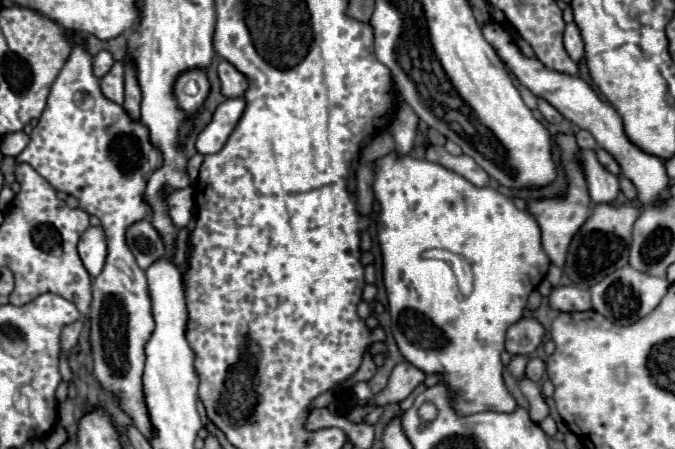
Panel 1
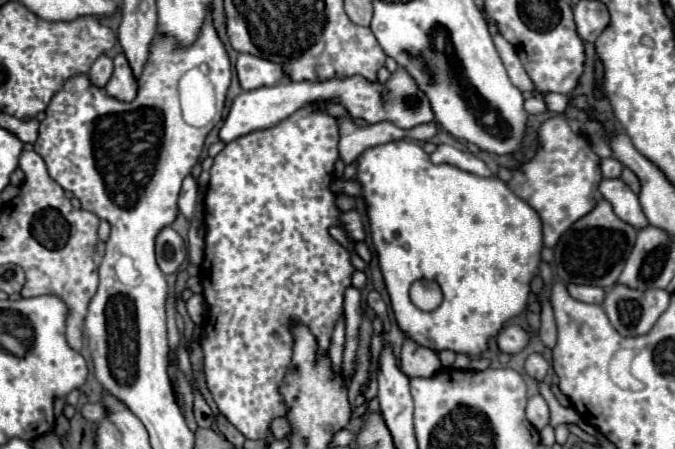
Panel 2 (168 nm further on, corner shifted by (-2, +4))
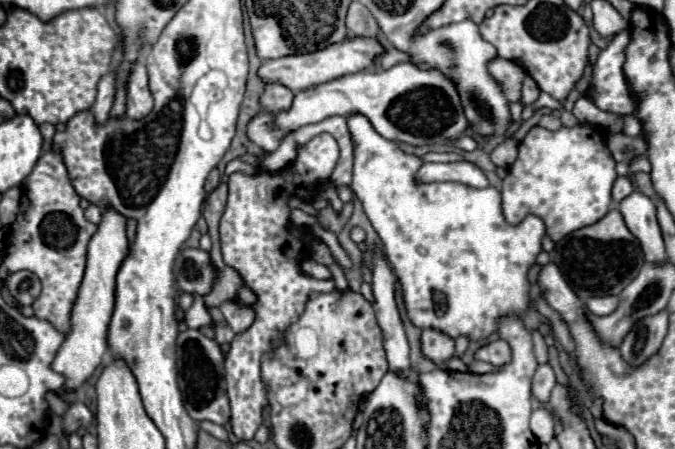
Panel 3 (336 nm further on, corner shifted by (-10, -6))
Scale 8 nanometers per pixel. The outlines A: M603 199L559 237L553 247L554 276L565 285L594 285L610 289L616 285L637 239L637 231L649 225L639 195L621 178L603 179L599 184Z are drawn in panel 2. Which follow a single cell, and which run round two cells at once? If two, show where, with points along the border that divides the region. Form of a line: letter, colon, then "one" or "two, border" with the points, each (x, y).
A: two, border (603, 199), (621, 219), (629, 223), (636, 231)

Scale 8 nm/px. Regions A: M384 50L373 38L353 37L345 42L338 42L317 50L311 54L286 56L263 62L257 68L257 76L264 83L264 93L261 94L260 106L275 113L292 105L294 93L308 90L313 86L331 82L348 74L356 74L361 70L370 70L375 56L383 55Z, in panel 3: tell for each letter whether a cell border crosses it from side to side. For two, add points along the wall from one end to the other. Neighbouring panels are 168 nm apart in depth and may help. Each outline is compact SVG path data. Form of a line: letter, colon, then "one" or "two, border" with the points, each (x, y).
A: two, border (265, 85), (267, 83), (279, 83), (294, 92)

